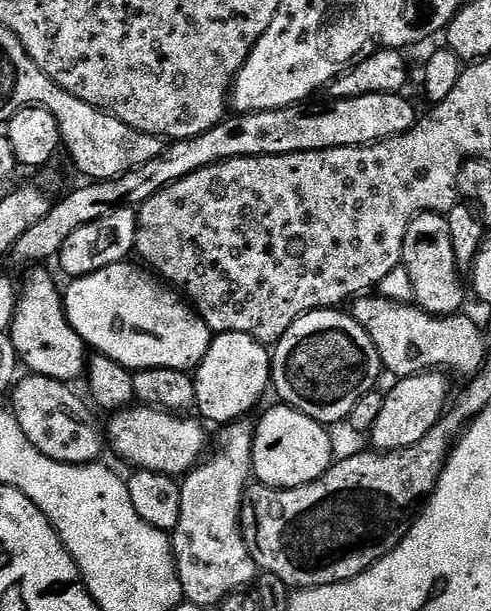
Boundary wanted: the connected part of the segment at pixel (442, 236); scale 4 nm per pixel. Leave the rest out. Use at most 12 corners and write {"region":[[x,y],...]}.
{"region":[[421,214],[404,235],[402,267],[429,315],[464,307],[450,223]]}

